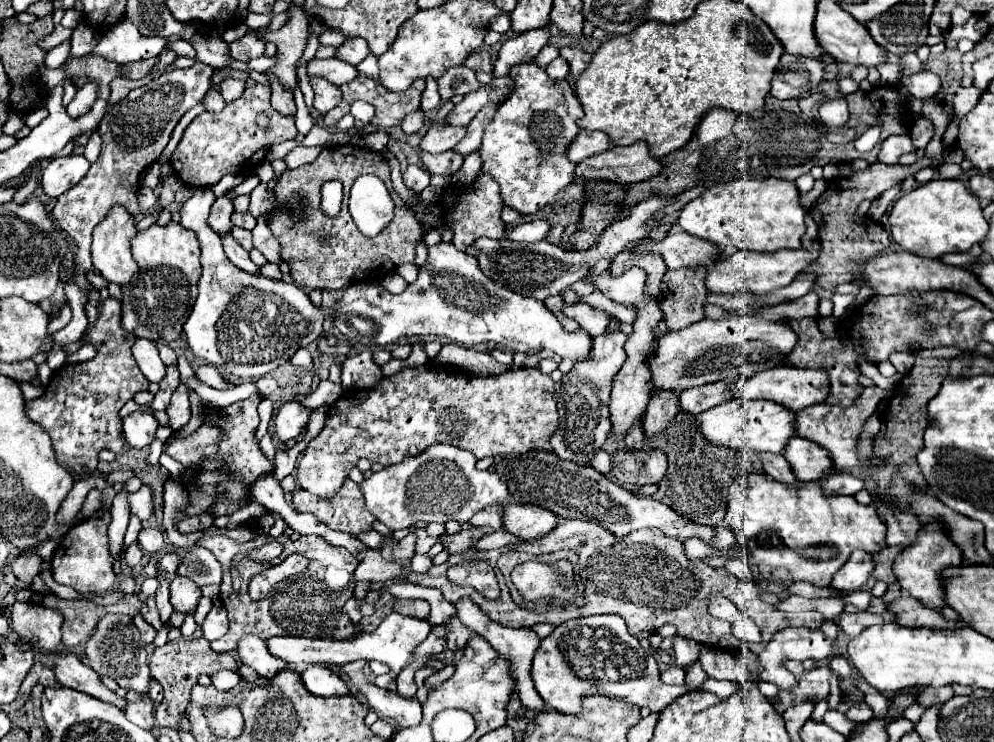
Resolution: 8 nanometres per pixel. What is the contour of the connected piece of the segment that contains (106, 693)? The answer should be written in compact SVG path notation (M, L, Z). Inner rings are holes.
M54 653L54 673L56 673L56 681L62 687L70 687L82 693L88 693L104 703L116 705L116 707L124 707L126 699L118 697L116 693L112 693L110 689L106 689L100 681L100 677L88 667L84 665L74 653Z

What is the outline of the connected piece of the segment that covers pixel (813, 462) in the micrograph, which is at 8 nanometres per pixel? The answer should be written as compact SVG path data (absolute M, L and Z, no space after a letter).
M792 437L788 441L784 457L788 459L798 481L822 481L834 473L840 473L824 447L802 437Z

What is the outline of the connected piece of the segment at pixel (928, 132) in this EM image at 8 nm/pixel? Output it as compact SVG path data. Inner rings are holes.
M922 117L920 121L916 121L916 123L910 127L910 137L912 137L914 151L924 149L924 147L928 145L928 141L932 139L932 133L934 133L932 123L930 123L926 117Z

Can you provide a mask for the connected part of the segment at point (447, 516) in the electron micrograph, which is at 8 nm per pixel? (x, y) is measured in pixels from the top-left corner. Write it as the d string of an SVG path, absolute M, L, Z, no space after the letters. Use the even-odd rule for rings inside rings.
M432 445L420 455L372 473L360 487L366 497L366 509L392 531L410 529L420 521L448 523L454 519L464 523L486 507L496 505L498 511L504 511L510 501L510 491L500 475L476 469L476 457L454 445Z

